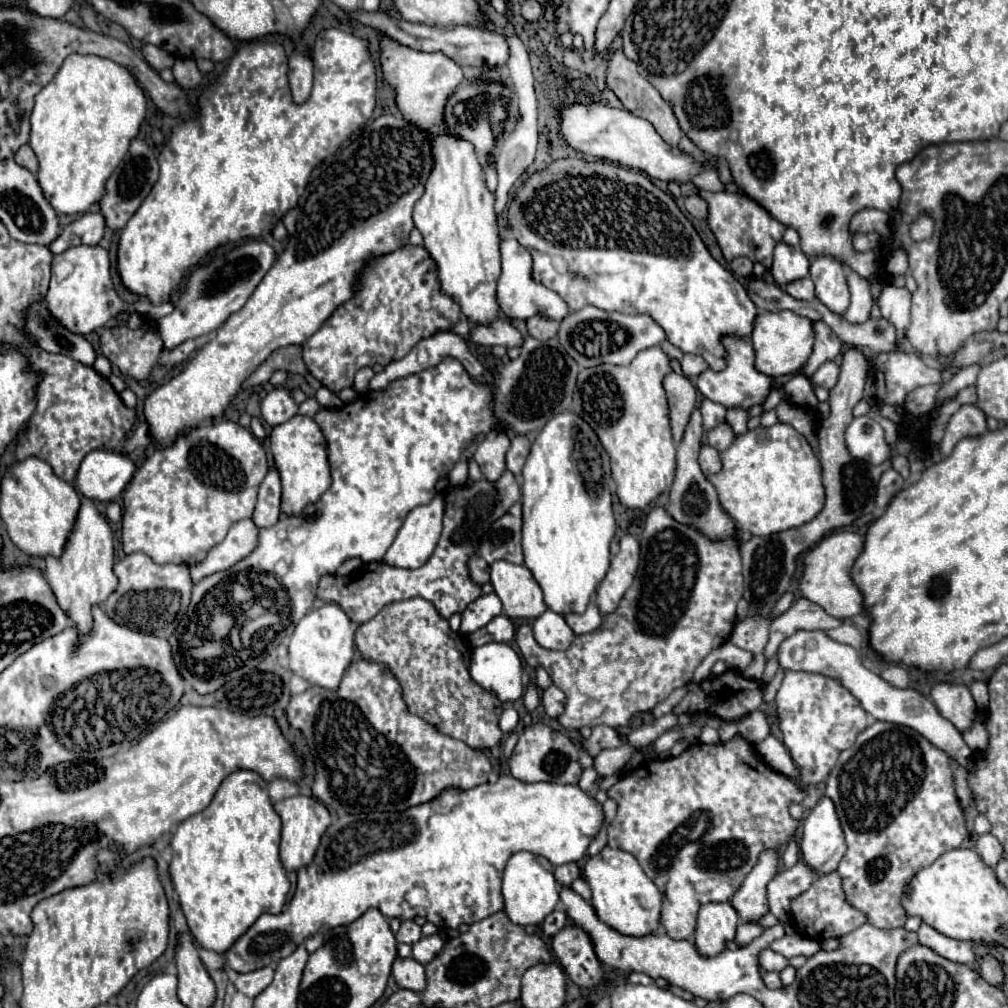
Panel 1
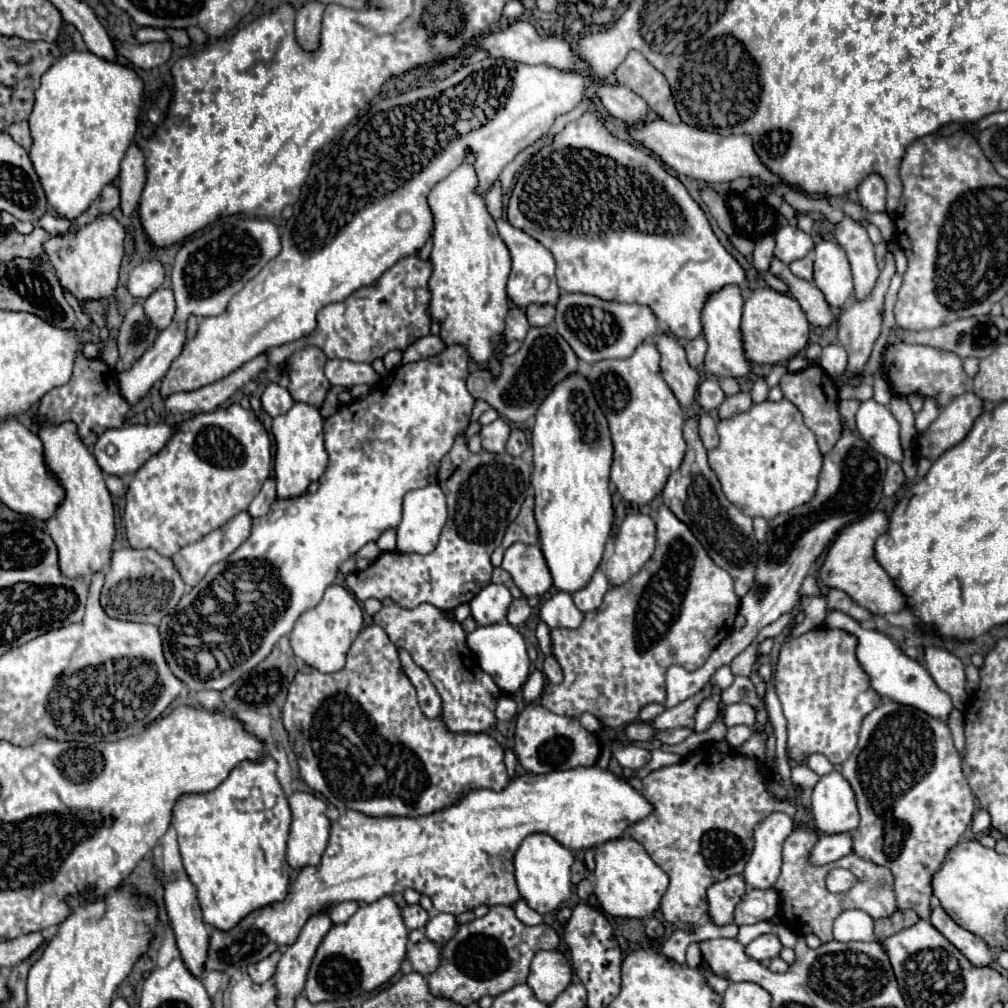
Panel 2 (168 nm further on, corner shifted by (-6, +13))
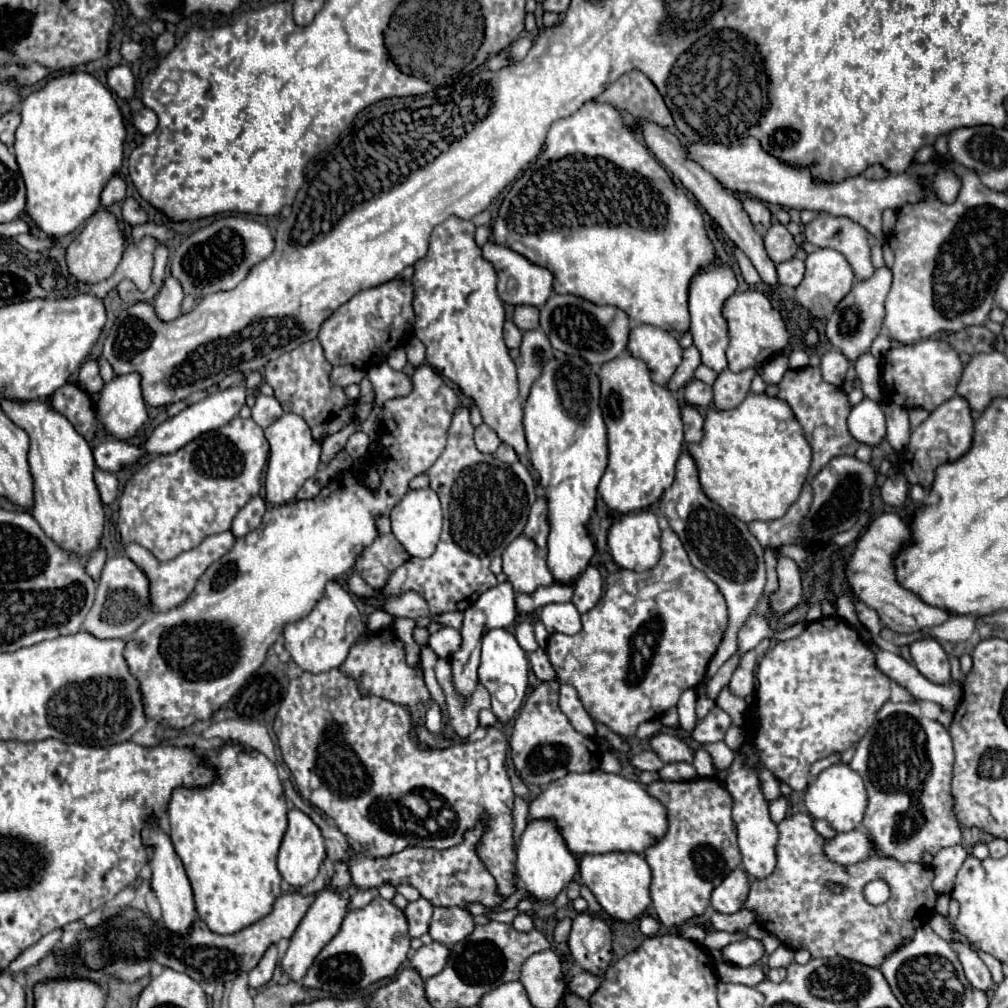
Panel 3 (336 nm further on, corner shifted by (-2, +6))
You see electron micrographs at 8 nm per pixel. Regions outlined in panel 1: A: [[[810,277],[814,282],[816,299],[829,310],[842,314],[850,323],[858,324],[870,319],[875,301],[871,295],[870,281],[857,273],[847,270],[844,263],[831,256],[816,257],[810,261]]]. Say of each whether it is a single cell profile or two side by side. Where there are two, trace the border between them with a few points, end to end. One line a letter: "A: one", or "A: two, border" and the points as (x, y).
A: two, border (847, 270), (846, 281), (849, 303), (843, 314)

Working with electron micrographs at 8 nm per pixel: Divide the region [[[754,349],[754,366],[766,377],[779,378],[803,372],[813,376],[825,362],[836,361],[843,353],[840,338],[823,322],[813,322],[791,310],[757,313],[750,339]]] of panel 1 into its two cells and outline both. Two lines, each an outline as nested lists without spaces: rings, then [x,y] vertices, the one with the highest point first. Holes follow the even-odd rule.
[[[791,310],[757,313],[750,339],[754,349],[754,366],[766,377],[779,378],[803,372],[813,353],[815,330],[813,321]]]
[[[813,322],[815,342],[813,353],[805,364],[803,373],[805,377],[813,376],[819,366],[825,362],[836,361],[843,353],[843,343],[840,338],[823,322]]]

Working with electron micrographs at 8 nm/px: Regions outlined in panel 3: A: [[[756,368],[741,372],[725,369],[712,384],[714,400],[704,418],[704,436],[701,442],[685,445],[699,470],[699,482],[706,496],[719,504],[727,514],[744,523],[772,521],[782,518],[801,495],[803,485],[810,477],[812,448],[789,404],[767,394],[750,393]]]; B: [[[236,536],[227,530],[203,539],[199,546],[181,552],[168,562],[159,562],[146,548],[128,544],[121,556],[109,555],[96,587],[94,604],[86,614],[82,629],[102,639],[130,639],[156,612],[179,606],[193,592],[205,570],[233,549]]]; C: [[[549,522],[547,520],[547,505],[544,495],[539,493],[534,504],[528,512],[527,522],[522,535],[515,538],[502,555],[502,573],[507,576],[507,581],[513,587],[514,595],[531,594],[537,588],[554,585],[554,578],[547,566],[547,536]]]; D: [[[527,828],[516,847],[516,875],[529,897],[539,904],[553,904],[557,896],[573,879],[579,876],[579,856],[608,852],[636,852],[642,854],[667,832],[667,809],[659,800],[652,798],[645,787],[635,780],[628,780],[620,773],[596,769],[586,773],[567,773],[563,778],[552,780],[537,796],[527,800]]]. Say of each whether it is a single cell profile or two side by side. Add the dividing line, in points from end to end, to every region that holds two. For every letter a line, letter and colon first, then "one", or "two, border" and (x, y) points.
A: two, border (750, 393), (735, 407), (730, 409), (719, 410), (712, 407)
B: two, border (122, 553), (130, 557), (148, 577), (150, 609), (153, 613)
C: two, border (521, 535), (530, 539), (538, 547), (545, 549)
D: two, border (528, 823), (534, 819), (550, 819), (566, 847), (578, 856)

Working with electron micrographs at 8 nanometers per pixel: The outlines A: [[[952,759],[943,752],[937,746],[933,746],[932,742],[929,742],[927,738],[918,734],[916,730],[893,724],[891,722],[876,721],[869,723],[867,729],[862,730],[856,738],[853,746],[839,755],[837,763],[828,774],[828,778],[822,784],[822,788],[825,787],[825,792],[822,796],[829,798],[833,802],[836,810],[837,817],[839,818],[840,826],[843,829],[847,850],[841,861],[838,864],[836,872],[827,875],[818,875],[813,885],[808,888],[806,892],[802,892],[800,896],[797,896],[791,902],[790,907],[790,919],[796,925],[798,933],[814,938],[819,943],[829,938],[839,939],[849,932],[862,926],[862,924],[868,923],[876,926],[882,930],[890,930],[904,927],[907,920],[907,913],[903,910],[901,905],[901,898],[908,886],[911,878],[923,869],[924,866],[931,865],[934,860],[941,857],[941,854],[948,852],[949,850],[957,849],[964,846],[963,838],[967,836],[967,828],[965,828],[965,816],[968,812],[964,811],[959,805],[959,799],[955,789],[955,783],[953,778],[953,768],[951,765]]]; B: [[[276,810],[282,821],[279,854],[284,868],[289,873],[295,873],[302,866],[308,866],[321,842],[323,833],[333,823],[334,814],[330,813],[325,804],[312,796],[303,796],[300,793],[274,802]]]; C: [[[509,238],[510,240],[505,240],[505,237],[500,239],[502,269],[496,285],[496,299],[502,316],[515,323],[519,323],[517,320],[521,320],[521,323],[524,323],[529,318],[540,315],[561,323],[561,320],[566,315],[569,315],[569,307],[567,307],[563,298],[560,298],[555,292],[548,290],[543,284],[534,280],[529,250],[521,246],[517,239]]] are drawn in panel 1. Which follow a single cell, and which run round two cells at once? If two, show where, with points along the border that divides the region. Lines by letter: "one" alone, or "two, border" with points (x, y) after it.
A: two, border (836, 871), (841, 880), (844, 898), (866, 917), (867, 922)
B: one
C: one

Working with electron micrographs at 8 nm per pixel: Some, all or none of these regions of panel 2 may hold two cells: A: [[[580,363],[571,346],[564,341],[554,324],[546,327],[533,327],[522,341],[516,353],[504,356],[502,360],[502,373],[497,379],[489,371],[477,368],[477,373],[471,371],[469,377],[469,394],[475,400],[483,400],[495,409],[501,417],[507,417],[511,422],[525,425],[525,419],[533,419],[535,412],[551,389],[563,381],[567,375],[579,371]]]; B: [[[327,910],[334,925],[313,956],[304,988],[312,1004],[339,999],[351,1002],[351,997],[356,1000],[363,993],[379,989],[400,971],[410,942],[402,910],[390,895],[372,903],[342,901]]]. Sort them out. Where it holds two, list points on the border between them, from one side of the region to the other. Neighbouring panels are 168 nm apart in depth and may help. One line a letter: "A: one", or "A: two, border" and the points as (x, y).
A: one
B: two, border (360, 904), (345, 920), (334, 924)

